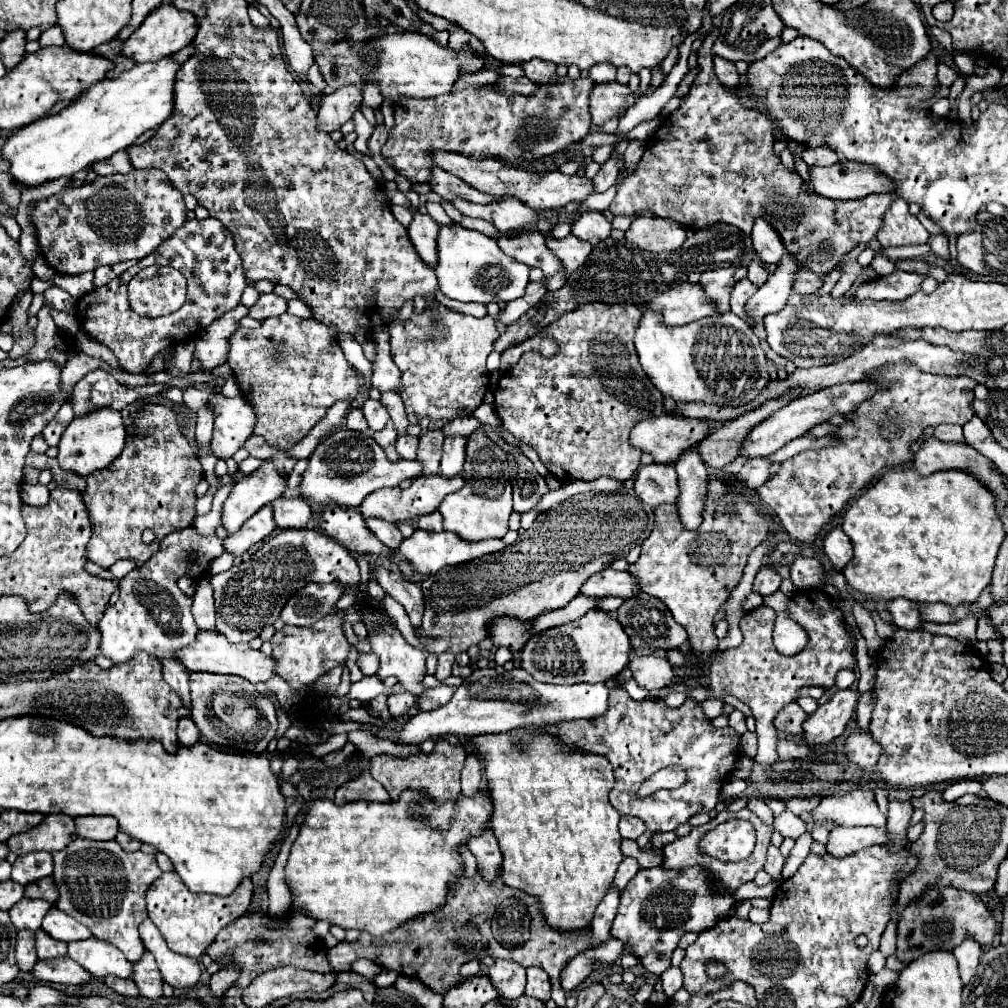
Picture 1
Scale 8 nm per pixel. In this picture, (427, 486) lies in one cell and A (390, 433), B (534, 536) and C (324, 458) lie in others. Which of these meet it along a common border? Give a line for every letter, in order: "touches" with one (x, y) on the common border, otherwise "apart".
A: apart
B: apart
C: touches (378, 489)

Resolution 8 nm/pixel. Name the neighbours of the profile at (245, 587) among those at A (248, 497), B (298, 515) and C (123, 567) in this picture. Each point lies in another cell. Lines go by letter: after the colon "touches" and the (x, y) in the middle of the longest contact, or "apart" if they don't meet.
A: apart
B: touches (292, 528)
C: apart

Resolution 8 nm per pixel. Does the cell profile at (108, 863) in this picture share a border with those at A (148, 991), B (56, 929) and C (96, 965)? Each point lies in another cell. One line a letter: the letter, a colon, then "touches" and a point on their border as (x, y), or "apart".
A: touches (140, 959)
B: touches (74, 918)
C: touches (115, 947)

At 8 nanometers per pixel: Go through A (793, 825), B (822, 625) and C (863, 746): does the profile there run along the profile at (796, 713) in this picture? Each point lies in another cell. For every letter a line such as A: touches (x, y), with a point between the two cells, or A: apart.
A: apart
B: touches (777, 714)
C: apart

